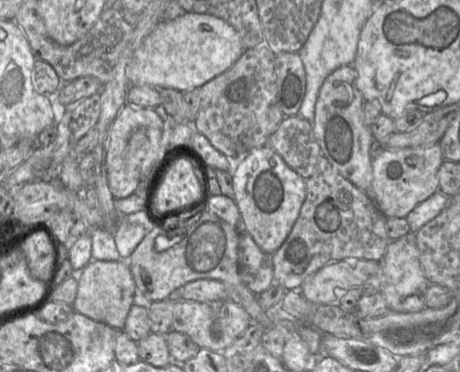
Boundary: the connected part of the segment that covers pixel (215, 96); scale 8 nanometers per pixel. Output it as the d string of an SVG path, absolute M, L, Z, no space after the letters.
M266 44L247 49L230 69L200 87L201 102L193 121L194 131L206 136L232 162L239 162L251 150L265 146L271 135L268 111L277 103L275 57Z

